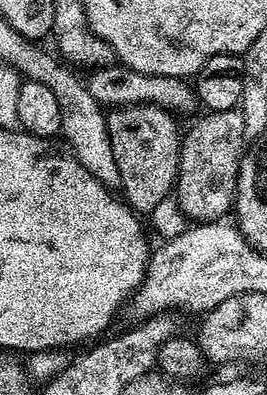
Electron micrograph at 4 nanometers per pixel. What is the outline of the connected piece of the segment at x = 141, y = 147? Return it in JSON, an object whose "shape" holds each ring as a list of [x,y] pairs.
{"shape":[[[140,104],[140,105],[125,105],[123,107],[117,109],[111,109],[107,113],[106,117],[106,125],[109,128],[110,132],[110,141],[112,142],[113,153],[116,157],[117,169],[120,170],[121,176],[121,191],[124,190],[124,200],[125,203],[129,204],[129,206],[138,214],[150,214],[160,202],[164,199],[168,198],[177,183],[177,175],[178,175],[178,162],[179,162],[179,150],[181,148],[181,133],[180,128],[178,132],[178,126],[175,122],[177,120],[171,113],[164,111],[163,108],[152,107],[150,104]]]}

